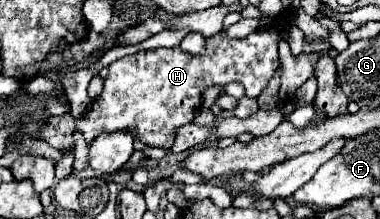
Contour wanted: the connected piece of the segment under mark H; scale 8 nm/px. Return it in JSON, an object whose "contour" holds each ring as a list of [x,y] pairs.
{"contour":[[[283,21],[283,23],[277,23],[277,27],[273,27],[269,33],[267,33],[267,31],[255,31],[255,33],[251,33],[251,35],[249,35],[249,37],[245,37],[245,39],[229,39],[229,37],[221,31],[219,35],[215,35],[215,37],[207,39],[207,49],[205,49],[201,55],[189,55],[189,53],[183,53],[179,47],[175,47],[175,49],[151,49],[151,51],[137,51],[137,53],[133,53],[133,55],[121,57],[121,59],[113,61],[113,63],[107,67],[107,69],[109,69],[109,73],[107,73],[107,77],[105,77],[105,87],[103,87],[103,93],[101,93],[101,95],[99,95],[99,97],[91,103],[91,109],[89,109],[85,116],[80,119],[73,119],[71,115],[51,115],[49,117],[45,117],[45,119],[39,119],[39,121],[29,121],[29,123],[25,123],[25,125],[23,125],[23,129],[17,133],[17,137],[19,137],[19,135],[23,135],[23,133],[29,133],[29,135],[33,135],[33,137],[45,139],[51,147],[55,147],[55,149],[63,151],[63,149],[71,149],[71,147],[75,147],[75,143],[73,143],[73,131],[81,131],[85,137],[85,141],[87,141],[87,145],[89,145],[89,143],[91,143],[91,141],[93,141],[101,133],[123,131],[123,129],[129,129],[129,131],[137,129],[137,131],[139,131],[139,135],[137,135],[137,137],[141,139],[141,143],[151,145],[151,147],[163,147],[163,149],[169,149],[169,147],[171,147],[171,133],[175,133],[175,129],[177,129],[179,125],[187,125],[187,123],[191,123],[191,121],[193,121],[193,115],[195,115],[195,111],[197,111],[197,109],[199,109],[199,105],[201,105],[201,91],[203,91],[205,87],[211,87],[211,85],[227,85],[227,83],[235,81],[235,83],[239,83],[239,85],[243,85],[243,87],[245,87],[245,95],[247,95],[247,97],[257,97],[257,95],[259,95],[259,93],[267,87],[269,79],[273,77],[273,73],[275,73],[275,69],[277,69],[277,65],[279,65],[277,41],[279,41],[279,37],[281,37],[283,25],[285,25],[285,21]]]}

